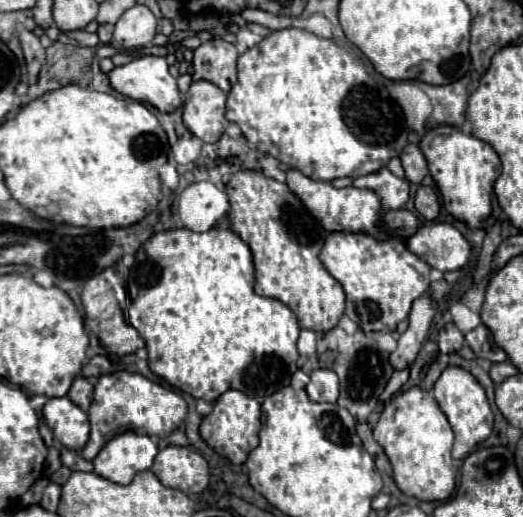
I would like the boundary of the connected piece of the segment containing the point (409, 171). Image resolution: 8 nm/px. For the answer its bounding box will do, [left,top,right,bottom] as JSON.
[400,144,428,184]

